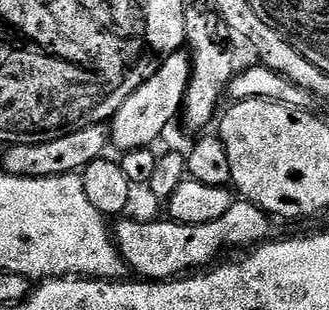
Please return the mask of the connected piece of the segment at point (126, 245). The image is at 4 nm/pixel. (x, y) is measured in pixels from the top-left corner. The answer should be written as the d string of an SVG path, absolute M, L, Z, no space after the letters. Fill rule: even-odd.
M234 201L231 209L219 217L219 221L207 221L207 225L175 223L168 217L162 219L116 220L111 234L117 251L125 259L126 266L145 281L168 281L184 276L194 269L205 269L222 258L225 247L252 249L268 240L274 234L270 216L256 204L248 201Z

